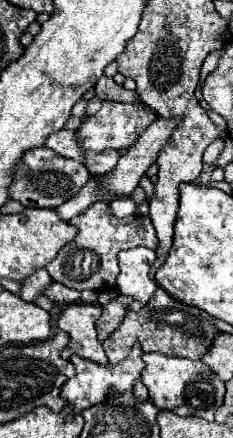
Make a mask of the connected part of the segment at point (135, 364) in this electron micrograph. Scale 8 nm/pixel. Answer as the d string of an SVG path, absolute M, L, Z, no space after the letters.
M134 344L134 346L132 346L132 352L130 352L120 364L116 364L116 366L112 366L112 364L106 364L106 366L94 364L94 362L90 362L90 360L80 358L80 356L72 356L70 362L74 364L76 374L74 374L70 380L66 380L66 384L62 386L62 398L72 404L74 414L80 414L84 408L90 408L90 406L98 404L98 402L102 402L102 400L106 400L106 398L110 398L110 396L122 394L122 392L126 392L126 390L132 390L134 380L140 378L140 372L142 372L142 368L144 368L140 344Z

